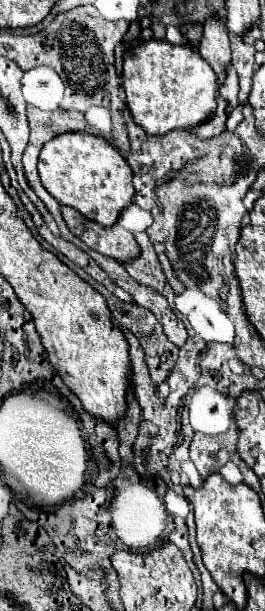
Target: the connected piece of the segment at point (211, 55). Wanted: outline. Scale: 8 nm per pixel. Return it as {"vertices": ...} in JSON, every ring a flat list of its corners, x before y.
{"vertices":[[212,17,204,23,204,37,198,45,200,55,212,65,218,75,218,85,224,83,224,73,230,67,230,41,226,33,226,23,220,17]]}

